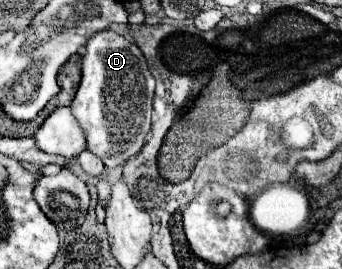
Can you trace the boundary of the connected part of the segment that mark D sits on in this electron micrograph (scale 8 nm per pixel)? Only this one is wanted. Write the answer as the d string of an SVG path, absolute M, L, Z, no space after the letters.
M102 30L88 40L82 58L82 82L70 108L86 136L86 150L96 154L106 168L116 168L142 150L150 132L152 96L154 78L132 40L112 30Z

